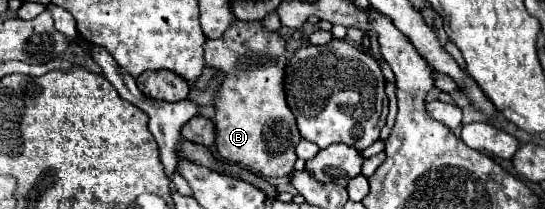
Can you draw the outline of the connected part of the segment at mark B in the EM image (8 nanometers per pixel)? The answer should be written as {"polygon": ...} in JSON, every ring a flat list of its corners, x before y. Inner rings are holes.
{"polygon":[[236,19,220,39,208,39,204,43,204,61,208,67,224,75,222,85,214,95,214,129,216,129,216,151,220,157,244,165,262,177,286,177,294,169,296,145,302,139,296,127,294,113,286,103,284,93,284,69,288,63,286,39,278,31,266,31,262,21,240,21]]}

